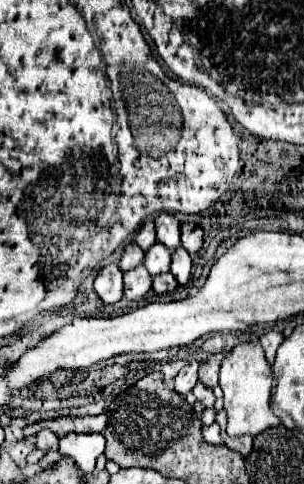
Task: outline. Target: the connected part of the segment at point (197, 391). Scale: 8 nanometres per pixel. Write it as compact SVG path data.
M200 381L196 383L196 387L192 389L192 393L196 395L196 399L198 399L204 407L214 407L214 393L212 393L212 389L204 387Z

